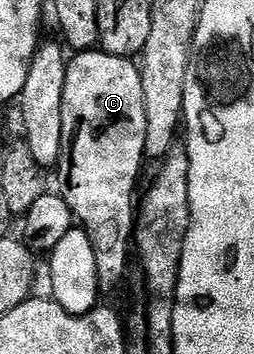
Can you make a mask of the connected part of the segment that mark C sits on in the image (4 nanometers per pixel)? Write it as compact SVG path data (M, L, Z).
M101 48L75 53L66 68L62 111L62 155L56 167L56 190L74 213L77 225L86 233L88 240L92 240L99 291L114 290L125 280L130 258L132 262L132 239L136 225L134 189L138 186L138 173L146 158L148 115L144 112L141 69L131 59L112 56Z

